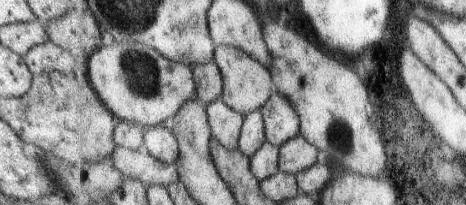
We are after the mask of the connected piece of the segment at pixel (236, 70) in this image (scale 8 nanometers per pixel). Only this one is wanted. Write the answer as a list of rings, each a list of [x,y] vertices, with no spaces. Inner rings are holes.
[[[219,45],[216,61],[222,67],[225,76],[226,90],[223,97],[230,106],[245,115],[263,109],[275,95],[277,89],[271,68],[245,49],[232,45]]]

